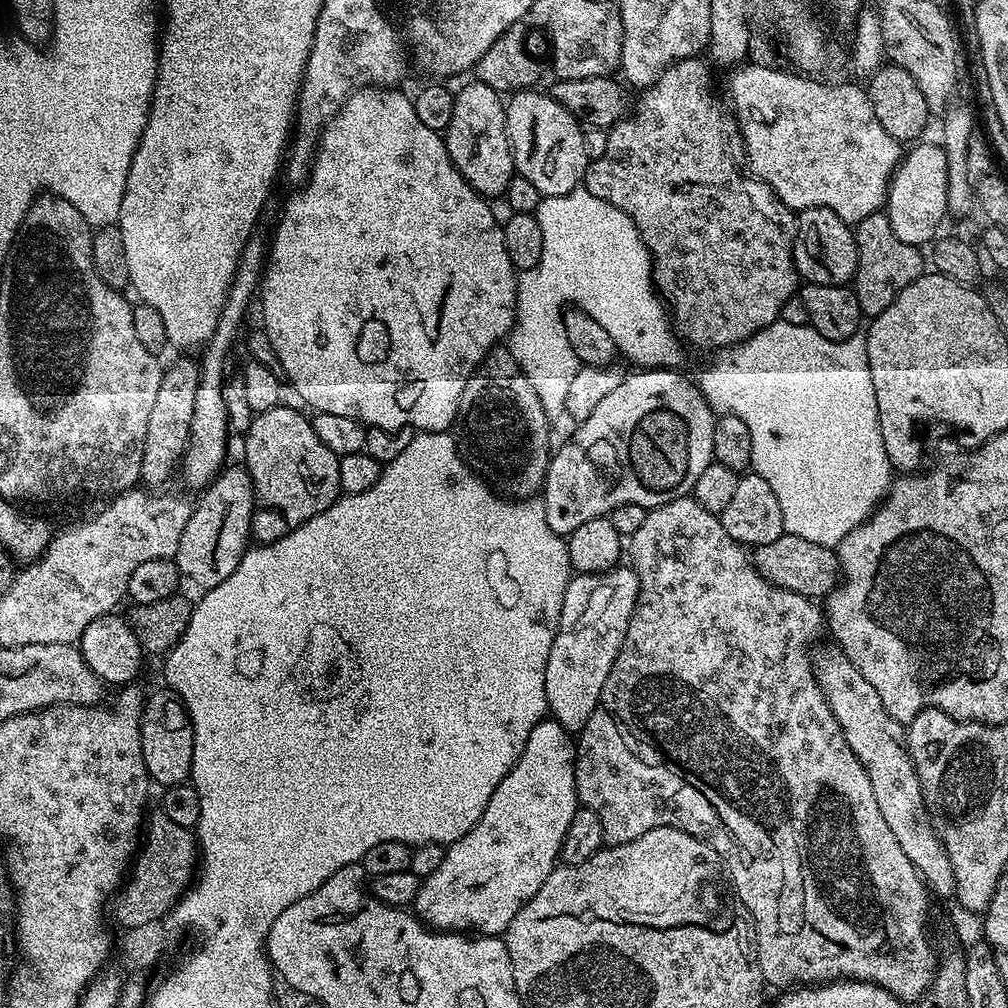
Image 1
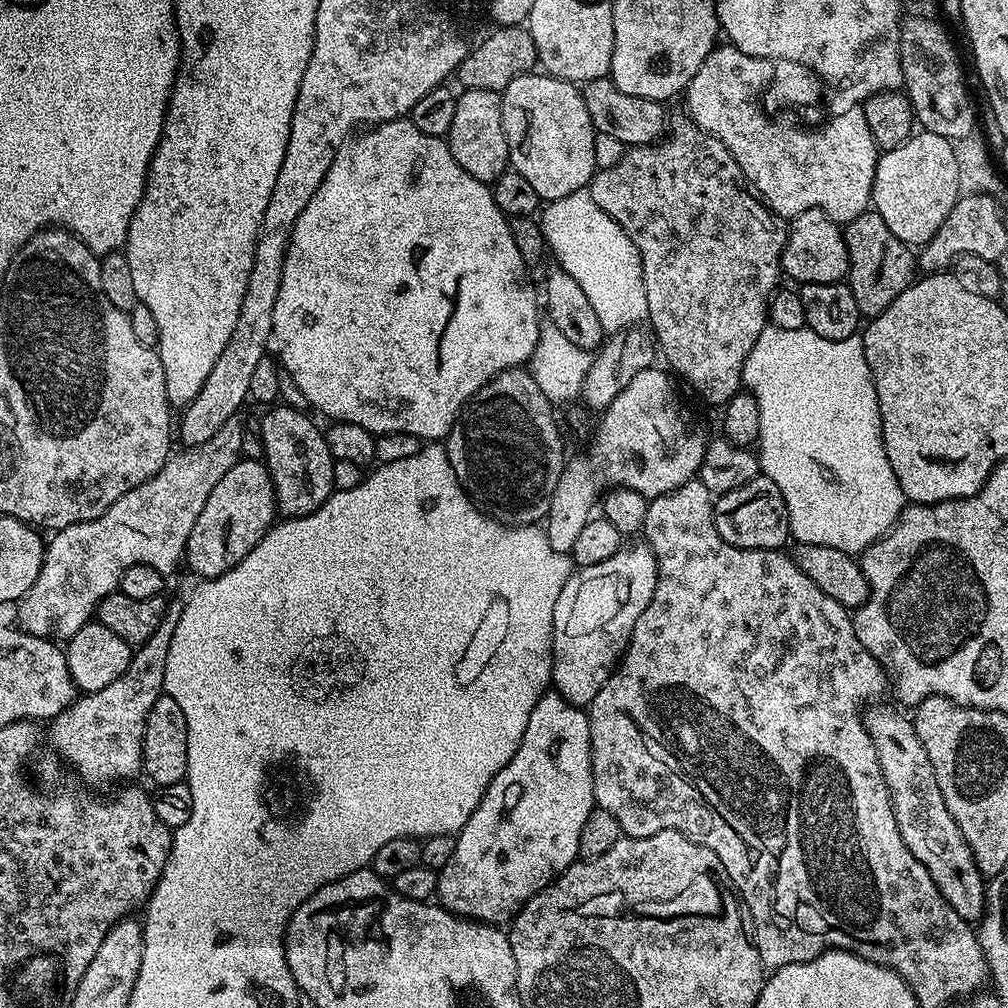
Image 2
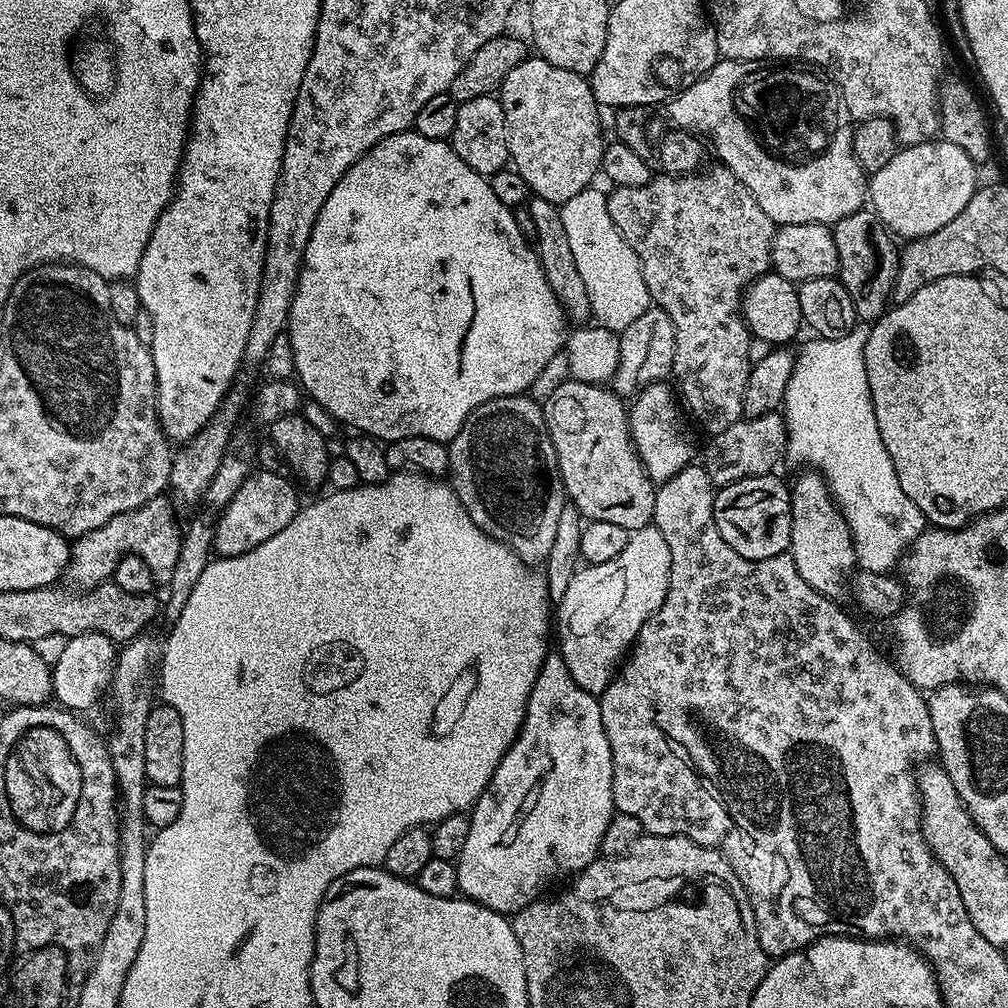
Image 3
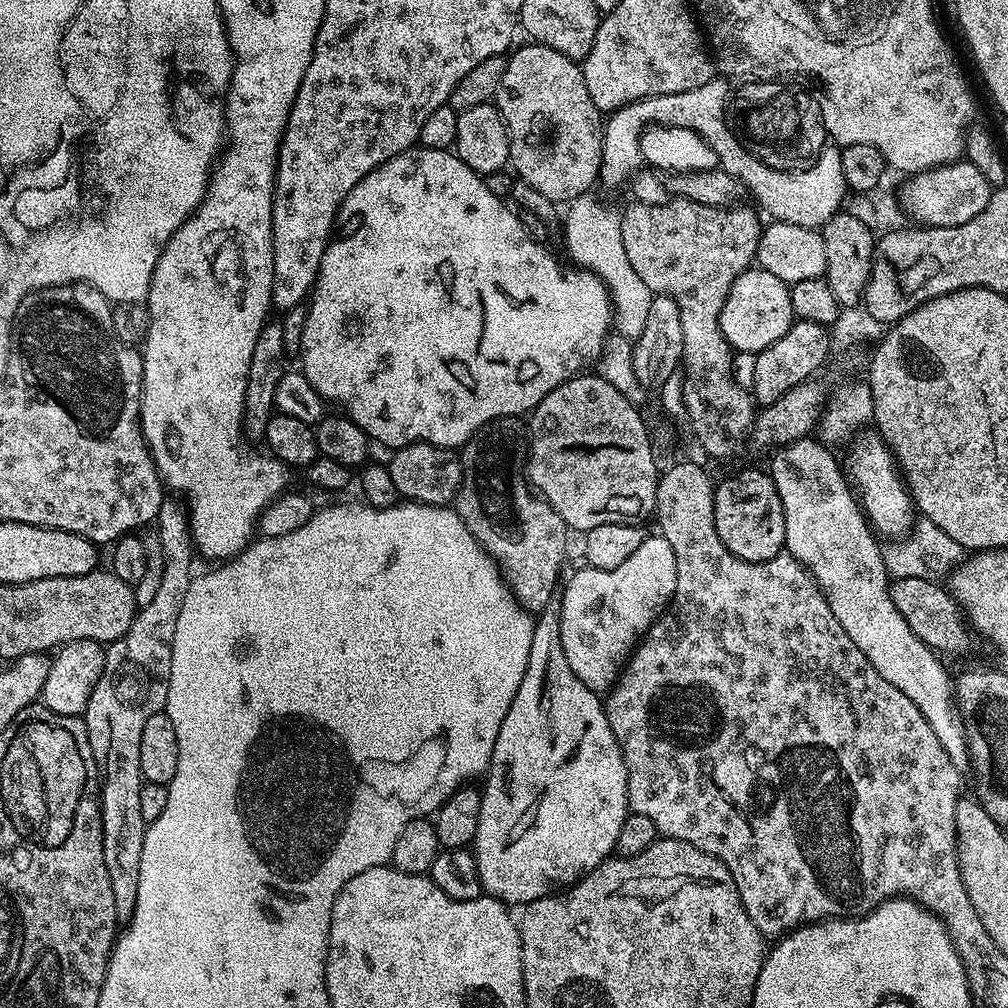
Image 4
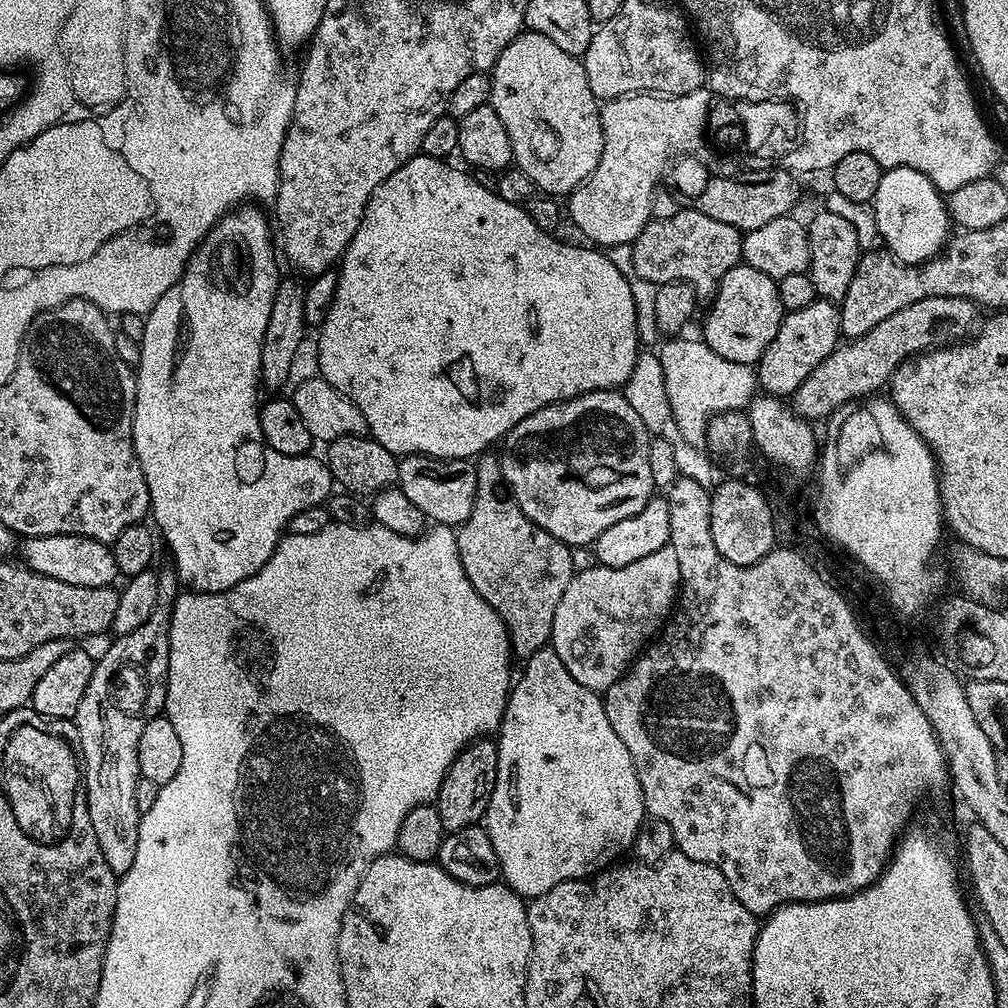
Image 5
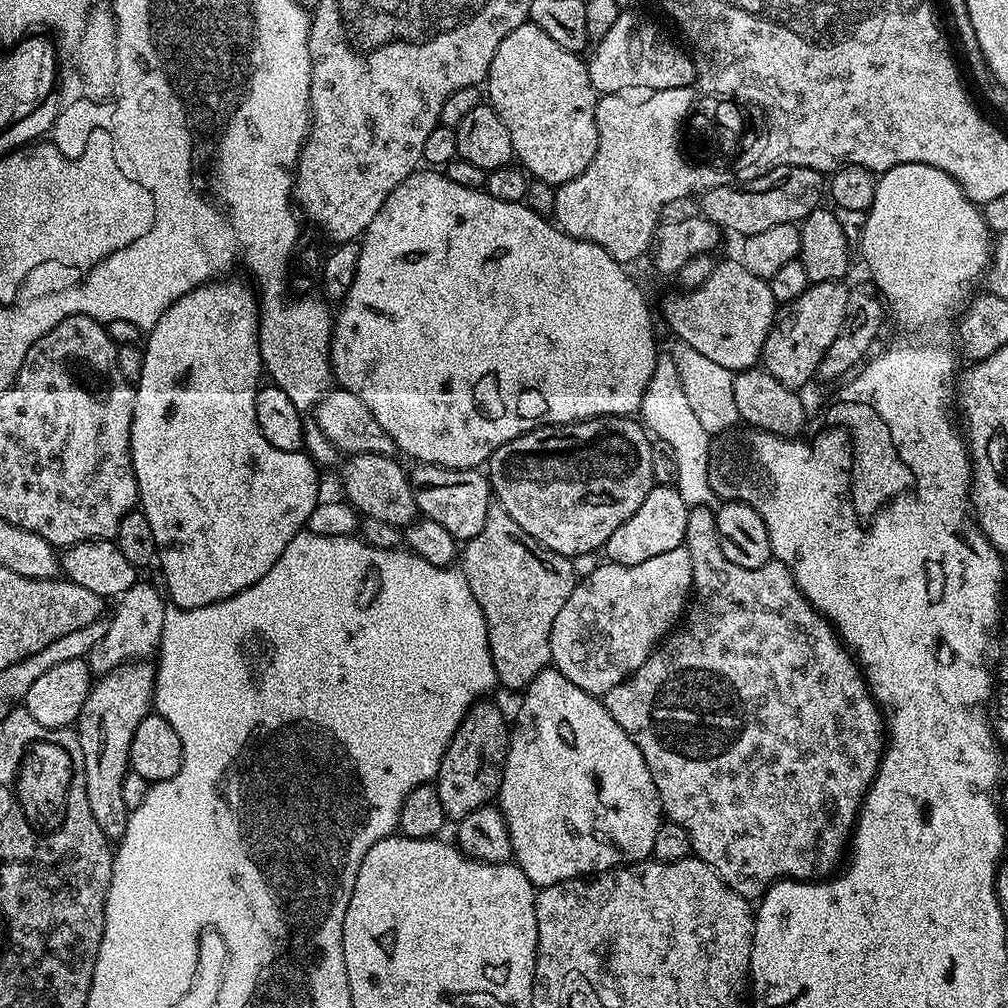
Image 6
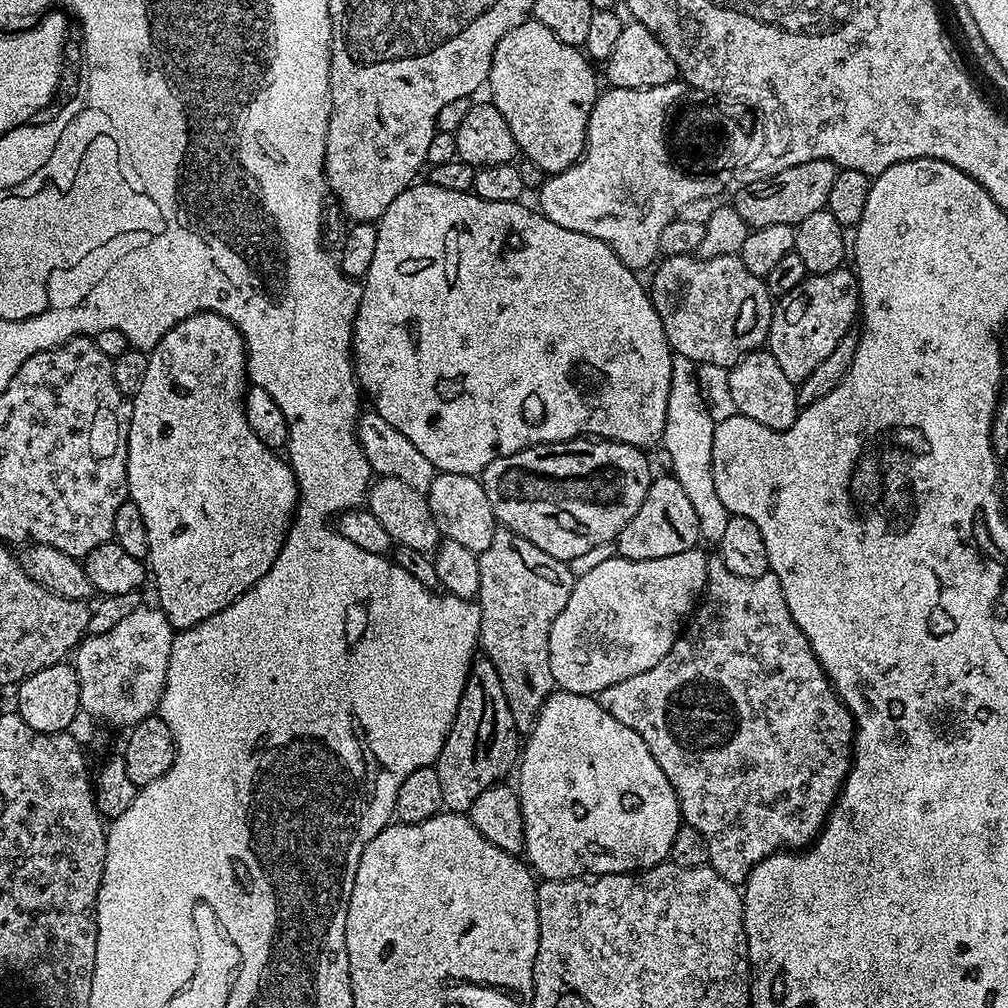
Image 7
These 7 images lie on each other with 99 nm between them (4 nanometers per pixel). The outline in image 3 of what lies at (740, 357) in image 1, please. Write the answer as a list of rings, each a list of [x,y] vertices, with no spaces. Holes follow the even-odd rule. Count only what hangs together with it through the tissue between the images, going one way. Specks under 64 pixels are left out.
[[[857,326],[842,338],[833,340],[811,339],[795,353],[796,365],[784,394],[782,415],[788,428],[787,459],[819,472],[828,483],[828,491],[850,526],[857,565],[866,572],[891,573],[892,567],[901,563],[904,553],[926,531],[926,521],[922,510],[906,498],[906,490],[902,490],[898,474],[894,474],[894,462],[890,462],[886,446],[882,446],[882,434],[878,434],[878,418],[874,418],[864,361],[868,328]]]

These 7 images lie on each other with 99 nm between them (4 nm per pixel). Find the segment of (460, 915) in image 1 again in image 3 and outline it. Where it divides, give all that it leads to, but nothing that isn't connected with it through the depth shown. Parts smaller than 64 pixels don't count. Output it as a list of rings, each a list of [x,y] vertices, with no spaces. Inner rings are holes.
[[[558,654],[549,655],[538,670],[516,741],[471,809],[466,844],[454,861],[459,895],[495,912],[521,912],[541,899],[559,876],[571,877],[592,865],[601,855],[602,834],[613,814],[612,755],[606,730],[602,730],[600,701],[578,687]]]

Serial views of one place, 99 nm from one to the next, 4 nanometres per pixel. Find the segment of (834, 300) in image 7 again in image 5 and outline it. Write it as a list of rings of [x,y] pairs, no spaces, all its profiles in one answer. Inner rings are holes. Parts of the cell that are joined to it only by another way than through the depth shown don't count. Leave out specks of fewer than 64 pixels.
[[[818,298],[810,302],[810,306],[802,306],[802,310],[787,313],[778,326],[778,334],[774,334],[774,342],[766,346],[762,358],[755,365],[759,391],[770,396],[791,397],[798,386],[810,378],[810,370],[826,359],[841,340],[840,310],[833,301]]]

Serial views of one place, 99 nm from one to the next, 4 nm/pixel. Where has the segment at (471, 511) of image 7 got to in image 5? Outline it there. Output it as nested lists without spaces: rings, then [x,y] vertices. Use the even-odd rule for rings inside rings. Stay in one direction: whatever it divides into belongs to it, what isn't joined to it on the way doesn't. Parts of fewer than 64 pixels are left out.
[[[405,456],[397,466],[397,478],[395,483],[422,510],[422,514],[429,521],[440,526],[459,526],[470,518],[470,510],[474,510],[474,494],[476,493],[476,470],[466,460],[436,460],[433,456]]]

